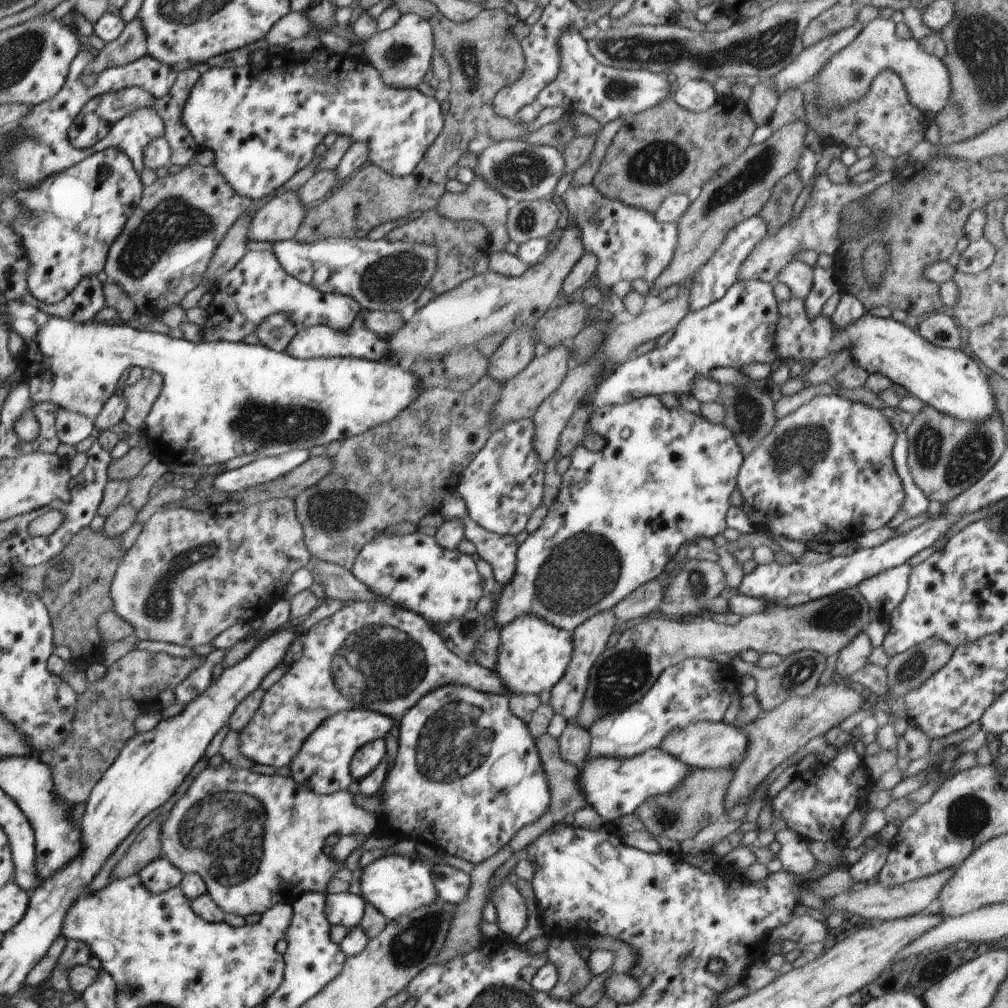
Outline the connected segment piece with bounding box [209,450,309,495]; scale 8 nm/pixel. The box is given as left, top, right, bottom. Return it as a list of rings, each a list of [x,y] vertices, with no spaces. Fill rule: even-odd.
[[[291,450],[280,456],[259,458],[240,468],[220,473],[209,485],[215,490],[235,495],[237,492],[283,477],[308,459],[308,453],[309,450]]]

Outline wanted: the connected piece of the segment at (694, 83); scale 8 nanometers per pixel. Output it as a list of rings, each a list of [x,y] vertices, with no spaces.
[[[683,80],[672,99],[678,106],[682,106],[692,113],[700,113],[714,106],[719,97],[708,80]]]

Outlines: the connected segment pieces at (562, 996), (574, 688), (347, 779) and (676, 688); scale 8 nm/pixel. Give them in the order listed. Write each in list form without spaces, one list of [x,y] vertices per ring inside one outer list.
[[[551,938],[547,953],[548,960],[559,972],[558,982],[550,990],[554,1000],[570,1000],[584,990],[584,986],[594,977],[588,968],[588,961],[581,959],[570,938]]]
[[[606,610],[606,612],[598,612],[596,616],[588,618],[588,620],[582,622],[578,628],[571,632],[572,642],[574,642],[574,654],[572,654],[572,660],[570,660],[564,676],[551,688],[549,699],[549,704],[552,706],[555,714],[563,716],[568,722],[574,721],[580,714],[592,666],[594,666],[598,656],[607,649],[606,642],[608,642],[608,638],[610,638],[616,623],[614,611]]]
[[[371,710],[337,712],[328,717],[304,740],[300,752],[288,764],[290,768],[288,778],[321,795],[349,790],[355,784],[349,766],[356,751],[368,742],[383,739],[392,728],[394,728],[394,718],[378,712]]]
[[[688,658],[676,666],[668,666],[656,679],[654,686],[634,704],[630,704],[626,710],[620,710],[615,714],[608,714],[600,720],[596,720],[588,729],[591,736],[590,750],[587,756],[610,756],[610,758],[632,758],[636,754],[642,754],[650,748],[657,748],[660,742],[676,728],[700,721],[722,721],[724,713],[730,706],[730,700],[734,694],[739,693],[741,675],[732,668],[716,661],[701,658]]]

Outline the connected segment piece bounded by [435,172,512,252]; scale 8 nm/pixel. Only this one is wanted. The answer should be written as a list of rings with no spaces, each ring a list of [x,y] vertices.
[[[474,173],[474,182],[466,185],[463,192],[450,192],[445,193],[440,197],[438,204],[435,206],[435,211],[447,219],[452,220],[475,220],[480,222],[488,230],[488,238],[490,242],[491,252],[504,252],[506,244],[508,244],[509,236],[506,228],[507,214],[509,207],[512,204],[511,200],[507,199],[498,190],[494,190],[484,178],[476,176]]]

